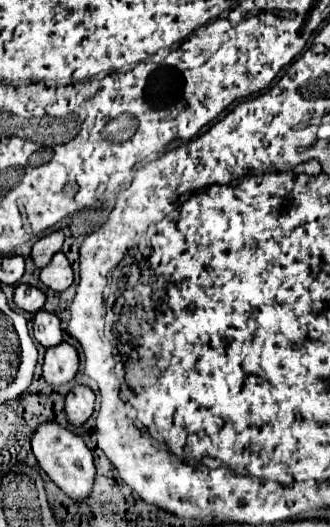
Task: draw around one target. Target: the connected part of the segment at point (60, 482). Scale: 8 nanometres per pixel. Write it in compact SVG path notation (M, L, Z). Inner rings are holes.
M47 422L37 428L31 444L39 466L71 500L81 502L91 494L95 482L95 464L93 464L93 454L89 452L81 436L69 432L67 428L61 428L55 422Z

